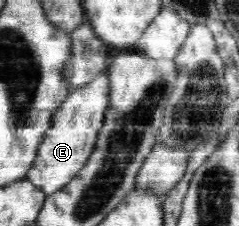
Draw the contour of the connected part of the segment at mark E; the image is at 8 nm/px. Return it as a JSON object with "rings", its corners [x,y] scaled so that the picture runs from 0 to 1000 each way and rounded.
{"rings":[[[439,296],[356,381],[297,403],[280,442],[230,496],[213,566],[159,646],[155,699],[105,788],[197,872],[247,850],[381,708],[402,619],[460,478],[464,389],[448,310],[456,296]]]}

